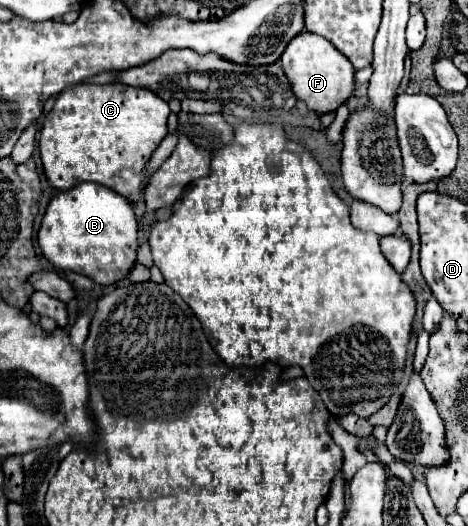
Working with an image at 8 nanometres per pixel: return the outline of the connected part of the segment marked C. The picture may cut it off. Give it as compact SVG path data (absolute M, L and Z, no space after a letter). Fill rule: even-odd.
M73 85L63 91L51 113L45 115L45 123L39 137L39 151L47 181L55 189L73 189L81 181L101 183L119 195L123 195L129 203L139 203L143 199L143 189L147 185L147 177L143 177L143 169L149 163L153 151L159 147L163 137L169 133L167 117L169 105L161 101L149 89L125 87L125 85Z

